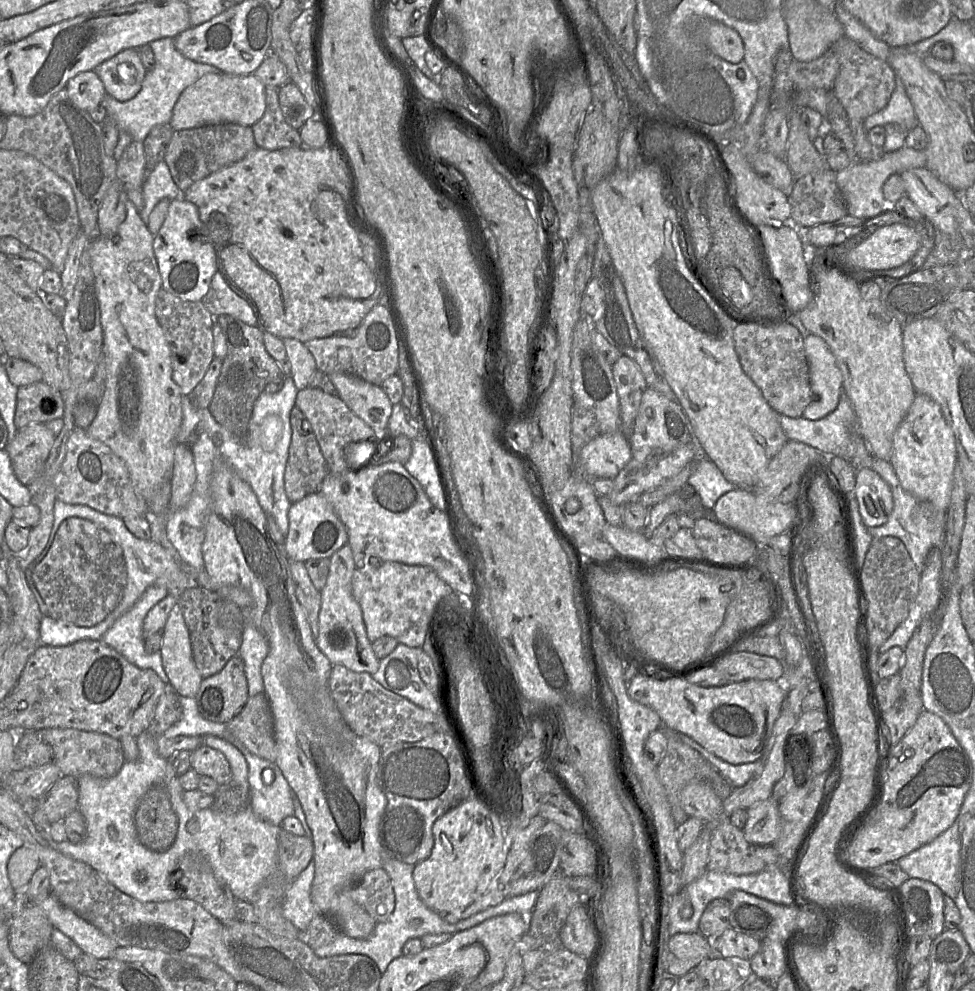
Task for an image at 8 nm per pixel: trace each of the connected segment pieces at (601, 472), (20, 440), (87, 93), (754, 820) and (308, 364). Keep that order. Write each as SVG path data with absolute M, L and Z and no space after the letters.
M621 430L600 434L582 448L573 474L585 474L591 480L614 480L631 458L630 443Z
M30 423L26 427L17 430L14 439L8 441L5 450L10 457L13 471L22 484L29 486L41 474L54 440L55 435L45 424Z
M95 70L78 73L68 80L65 89L72 102L88 112L100 105L106 94L104 84Z
M771 796L747 809L747 822L742 828L747 842L773 845L781 834L779 802Z
M293 338L282 339L288 360L291 364L291 375L298 390L309 387L310 379L316 372L316 362L304 343Z

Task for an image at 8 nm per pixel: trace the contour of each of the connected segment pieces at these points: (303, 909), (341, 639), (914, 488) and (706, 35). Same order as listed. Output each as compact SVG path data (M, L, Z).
M315 861L309 865L288 886L284 901L283 915L300 931L305 930L318 914L312 899L311 889L315 876Z
M348 544L344 545L329 559L329 575L326 585L321 590L317 645L332 665L343 665L354 672L372 675L378 671L380 660L367 637L361 607L352 594L351 581L357 567L351 547Z
M917 393L915 396L894 435L889 462L905 491L919 502L930 503L935 509L947 512L957 463L955 435L940 406L927 395Z
M700 22L700 34L709 49L723 60L737 64L744 59L744 43L739 33L721 22Z

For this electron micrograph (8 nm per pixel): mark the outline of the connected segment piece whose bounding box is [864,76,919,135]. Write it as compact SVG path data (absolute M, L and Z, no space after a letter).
M896 76L895 80L895 89L887 105L879 112L865 118L864 127L867 132L876 126L885 127L892 123L898 125L907 135L919 124L901 79Z

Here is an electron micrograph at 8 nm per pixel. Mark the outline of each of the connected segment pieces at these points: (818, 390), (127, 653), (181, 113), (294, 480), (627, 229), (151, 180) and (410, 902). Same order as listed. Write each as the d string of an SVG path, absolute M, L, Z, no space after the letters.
M810 333L804 338L804 349L809 366L811 401L802 417L818 420L836 409L843 378L833 353L821 337Z
M155 584L148 587L136 603L113 623L102 636L101 641L122 655L131 664L141 669L153 670L164 683L169 684L167 674L162 665L160 651L151 654L145 651L145 638L143 637L142 631L143 622L147 613L167 595L168 592L164 585Z
M207 73L181 93L169 123L174 131L221 123L252 126L265 112L265 90L264 83L254 74Z
M294 406L290 412L291 443L284 472L285 492L290 502L295 503L311 493L318 492L330 473L311 424L303 412Z
M616 163L616 169L599 182L591 192L593 211L600 228L601 236L609 250L614 268L623 283L636 327L643 340L658 360L669 386L675 393L678 403L682 407L692 427L694 436L699 440L705 455L716 464L729 482L736 485L739 489L750 489L763 478L763 471L771 459L780 452L788 441L788 438L780 425L780 414L770 407L760 389L745 374L741 367L733 341L734 328L740 323L734 321L715 303L700 285L685 261L684 254L679 244L678 217L675 209L669 206L666 200L667 186L668 184L665 187L663 186L660 174L655 168L637 166L634 171L621 171L617 169Z
M164 160L159 161L148 173L142 190L143 208L140 211L140 217L145 224L148 223L149 215L160 200L183 198L183 192L174 182L170 169Z
M382 857L382 867L388 873L395 893L396 905L393 913L384 923L378 923L368 938L355 939L345 934L340 934L339 951L336 956L344 954L360 954L368 956L377 964L380 972L383 974L389 964L396 958L402 956L402 949L405 943L412 938L421 938L427 934L450 933L455 934L482 922L501 915L510 913L530 914L538 900L539 891L531 891L526 894L506 897L501 903L475 915L460 920L456 923L449 923L434 910L427 907L419 897L413 879L413 870L415 865L405 864L390 858Z

